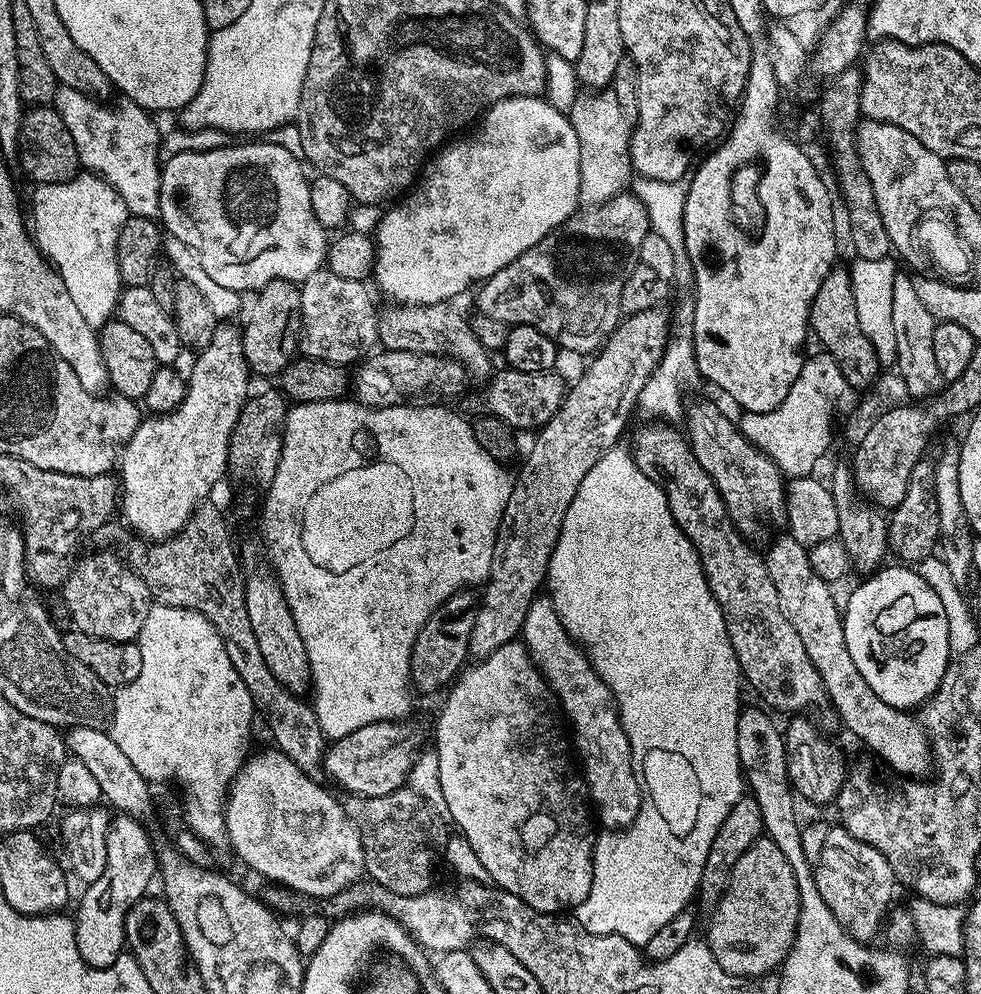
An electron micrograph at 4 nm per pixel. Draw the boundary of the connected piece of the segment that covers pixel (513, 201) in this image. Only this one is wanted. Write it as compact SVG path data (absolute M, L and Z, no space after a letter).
M511 96L492 105L475 128L476 132L464 134L469 136L461 135L445 143L423 165L418 183L383 213L374 231L374 281L393 305L455 301L455 296L462 295L468 287L510 266L578 210L580 147L578 134L574 134L572 121L565 113L544 98Z

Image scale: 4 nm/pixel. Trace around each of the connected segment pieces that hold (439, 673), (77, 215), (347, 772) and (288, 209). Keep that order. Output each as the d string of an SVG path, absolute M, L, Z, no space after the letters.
M471 591L455 592L446 602L438 606L426 618L426 626L418 630L418 638L414 642L414 650L410 654L410 674L408 679L415 691L436 692L447 689L452 681L460 675L469 659L468 643L470 630L474 630L477 597Z
M87 170L81 171L73 180L62 184L38 184L31 189L32 216L30 212L30 232L36 242L36 247L44 254L45 260L55 268L64 289L70 294L74 306L78 306L82 318L94 329L101 329L113 319L117 311L122 281L118 270L118 234L122 226L130 218L126 202L101 177Z
M390 720L370 723L333 741L325 749L323 773L327 773L349 795L384 797L401 789L417 755L416 736L406 725Z
M232 142L227 147L212 149L209 152L178 153L176 157L165 161L162 166L159 223L167 235L178 238L178 242L186 242L186 246L190 246L190 250L194 250L198 254L206 274L210 278L214 278L214 282L218 282L218 286L226 286L226 290L252 294L275 280L303 282L306 278L310 278L310 274L321 271L325 267L330 243L329 233L314 218L314 210L310 206L310 180L307 175L304 177L303 167L305 168L305 165L297 156L282 146L269 142L263 142L263 144L235 144Z

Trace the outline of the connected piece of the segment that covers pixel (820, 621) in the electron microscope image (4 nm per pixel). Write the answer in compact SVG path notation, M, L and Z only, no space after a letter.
M787 534L777 535L767 548L764 565L770 574L770 582L774 582L774 590L778 590L778 606L782 606L786 622L798 630L798 638L802 638L802 646L806 646L806 654L810 654L810 662L814 662L814 670L818 670L824 683L827 703L832 703L841 722L894 771L901 772L901 777L927 777L927 772L931 773L934 768L929 733L911 711L892 708L882 702L882 698L866 686L866 678L858 674L858 666L854 666L850 650L846 650L841 605L836 605L830 584L814 572L809 549Z

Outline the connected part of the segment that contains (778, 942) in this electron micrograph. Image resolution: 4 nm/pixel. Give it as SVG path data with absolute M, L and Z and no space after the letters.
M767 835L761 836L750 846L750 850L746 850L746 854L742 854L742 858L738 858L738 862L734 862L734 870L730 874L726 890L710 912L712 921L708 924L706 943L718 966L722 966L722 970L730 974L745 978L775 973L792 949L801 906L802 886L795 881L790 863L786 862L785 855L778 850L771 838Z

